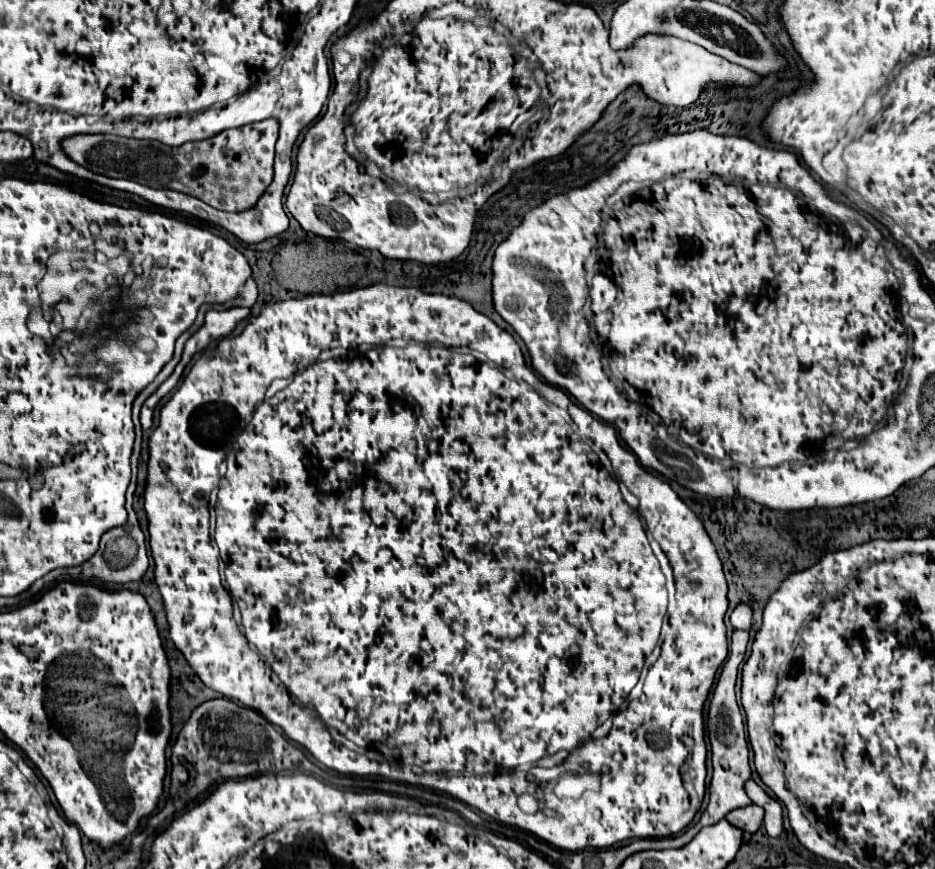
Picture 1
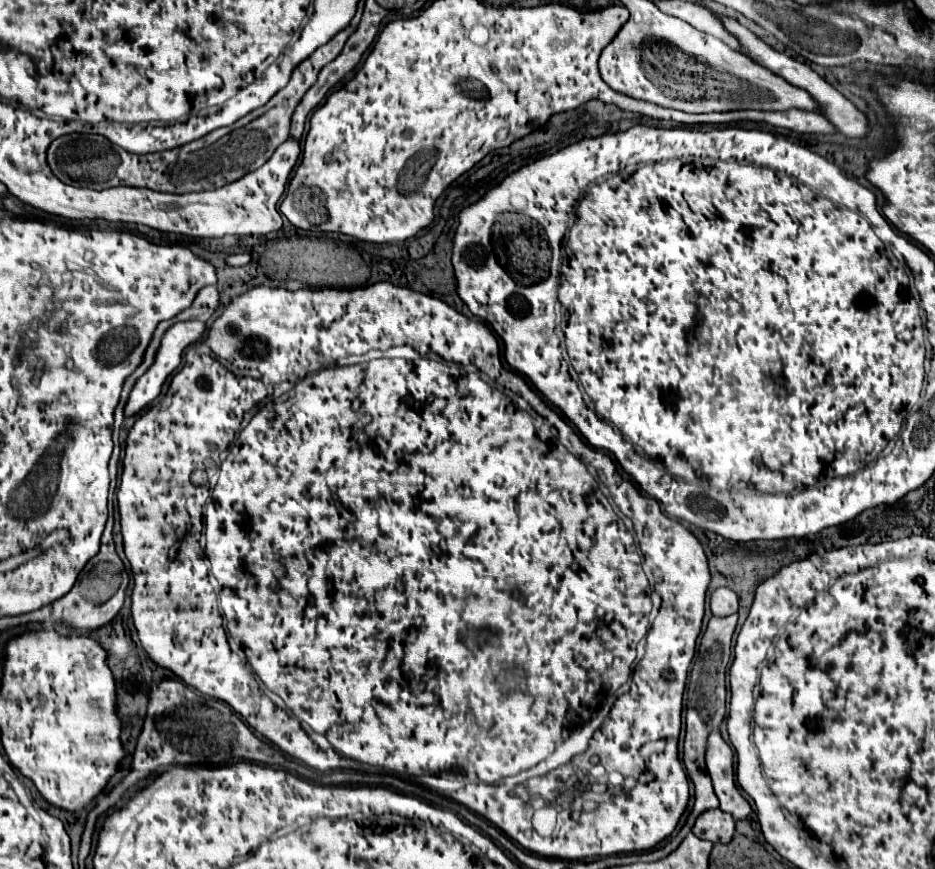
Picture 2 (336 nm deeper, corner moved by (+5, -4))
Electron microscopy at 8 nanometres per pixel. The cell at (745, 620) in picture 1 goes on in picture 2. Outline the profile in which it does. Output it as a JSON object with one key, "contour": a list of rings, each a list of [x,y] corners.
{"contour":[[[716,588],[710,598],[710,610],[714,616],[730,616],[738,612],[738,596],[730,588]]]}

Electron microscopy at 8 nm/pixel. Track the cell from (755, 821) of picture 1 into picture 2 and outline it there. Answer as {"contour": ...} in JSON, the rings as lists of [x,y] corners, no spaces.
{"contour":[[[706,810],[698,816],[692,832],[702,840],[726,844],[732,840],[736,832],[736,820],[732,818],[732,814],[726,814],[722,810]]]}

